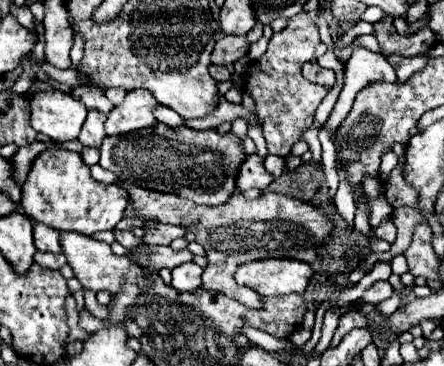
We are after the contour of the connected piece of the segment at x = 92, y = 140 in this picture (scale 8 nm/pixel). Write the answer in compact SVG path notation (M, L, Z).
M89 111L87 119L85 119L85 123L83 123L79 141L81 141L83 145L87 145L87 147L99 149L103 137L105 137L105 131L103 131L105 119L107 119L107 117L105 117L101 111Z

